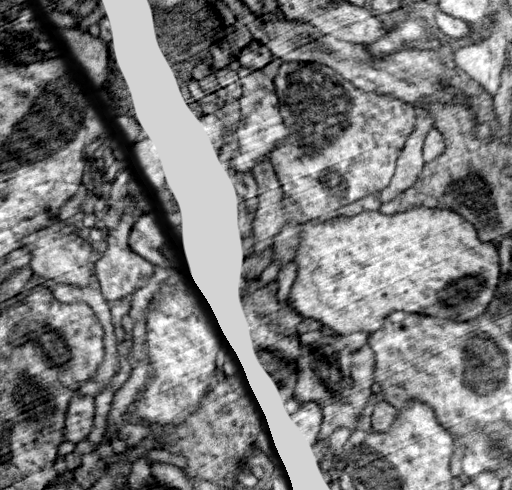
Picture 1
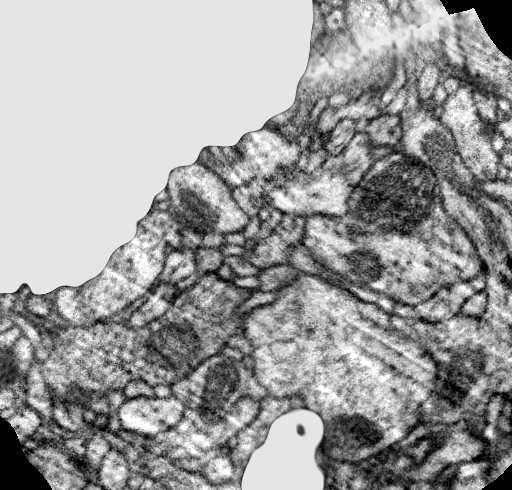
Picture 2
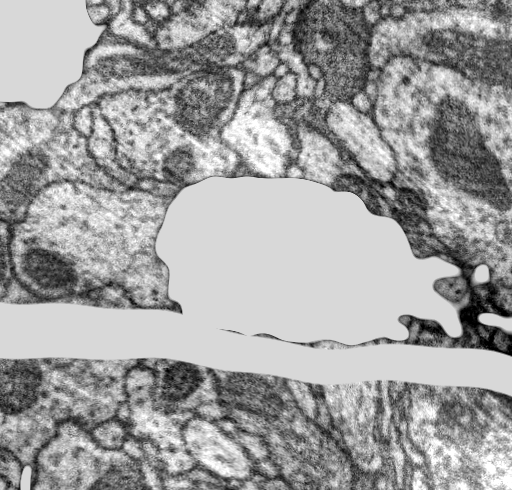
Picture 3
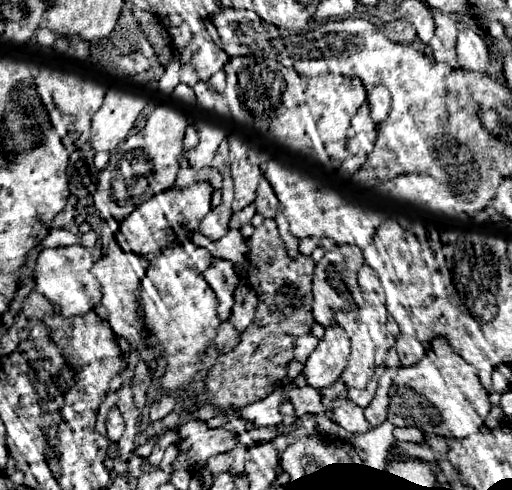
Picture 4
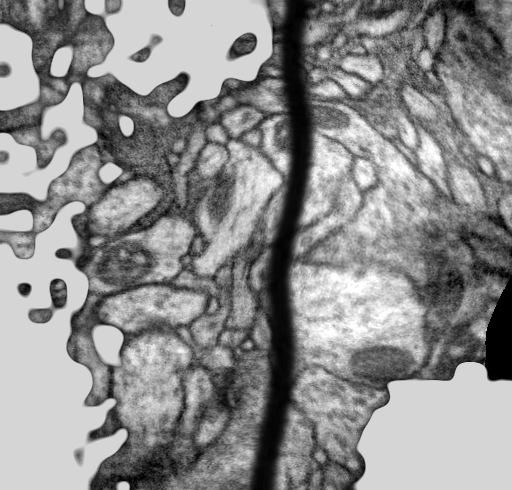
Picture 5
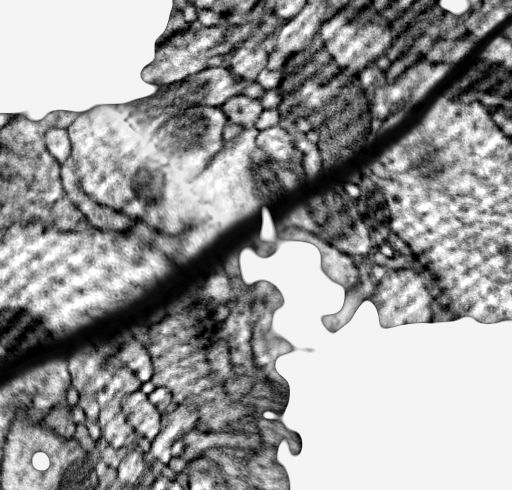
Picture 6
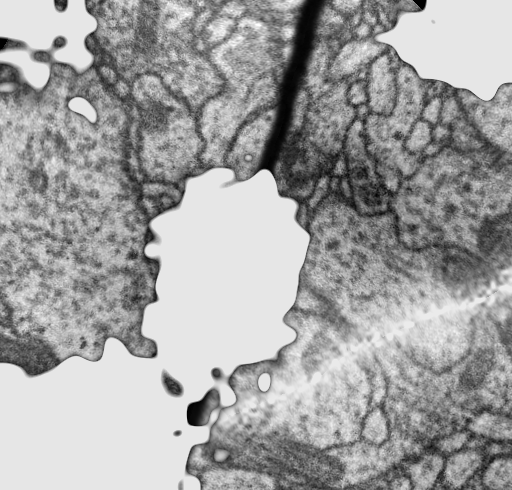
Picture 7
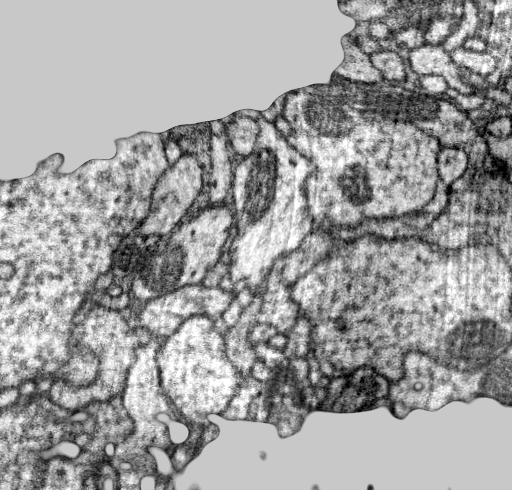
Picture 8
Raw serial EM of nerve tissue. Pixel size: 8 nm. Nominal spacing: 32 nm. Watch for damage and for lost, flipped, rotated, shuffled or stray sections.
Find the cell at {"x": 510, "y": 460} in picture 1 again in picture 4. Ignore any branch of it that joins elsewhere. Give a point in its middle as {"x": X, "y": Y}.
{"x": 503, "y": 373}

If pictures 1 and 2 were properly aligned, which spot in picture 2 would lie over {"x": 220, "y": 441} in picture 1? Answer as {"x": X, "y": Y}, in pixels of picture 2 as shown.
{"x": 83, "y": 367}

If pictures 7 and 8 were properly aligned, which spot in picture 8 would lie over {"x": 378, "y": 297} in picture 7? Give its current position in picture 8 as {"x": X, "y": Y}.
{"x": 392, "y": 284}

